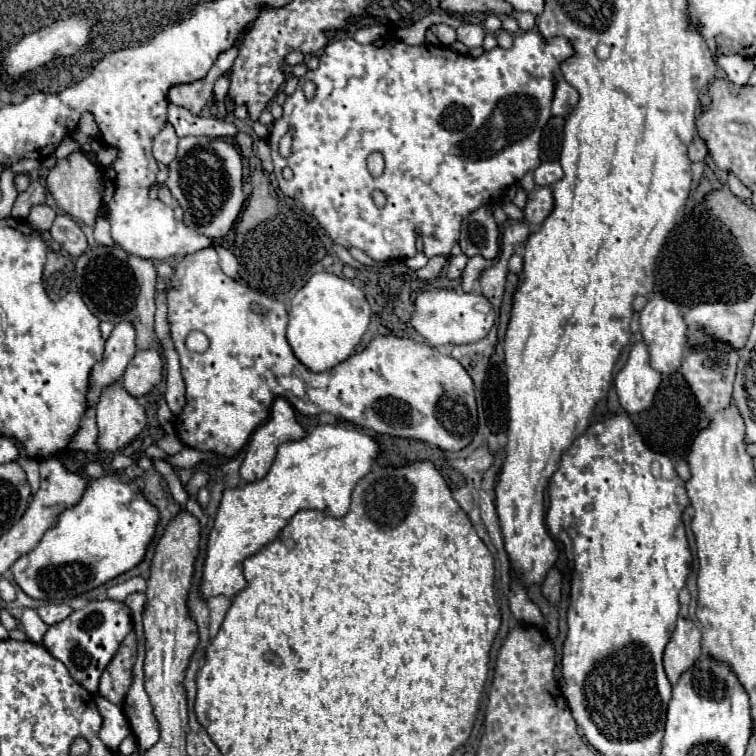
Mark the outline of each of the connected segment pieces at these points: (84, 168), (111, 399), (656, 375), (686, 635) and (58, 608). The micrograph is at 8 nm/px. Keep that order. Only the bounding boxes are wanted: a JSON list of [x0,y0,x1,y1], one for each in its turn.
[[46,152,104,226],[98,384,148,452],[616,342,662,414],[663,618,700,684],[36,604,72,624]]

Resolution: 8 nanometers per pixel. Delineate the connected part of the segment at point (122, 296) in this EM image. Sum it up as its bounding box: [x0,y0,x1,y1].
[76,246,156,348]

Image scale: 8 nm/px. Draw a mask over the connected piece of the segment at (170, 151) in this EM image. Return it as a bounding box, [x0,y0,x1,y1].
[152,124,178,166]

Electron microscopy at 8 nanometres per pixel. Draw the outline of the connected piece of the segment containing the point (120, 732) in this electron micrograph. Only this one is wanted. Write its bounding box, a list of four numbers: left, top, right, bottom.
[96,696,130,752]

